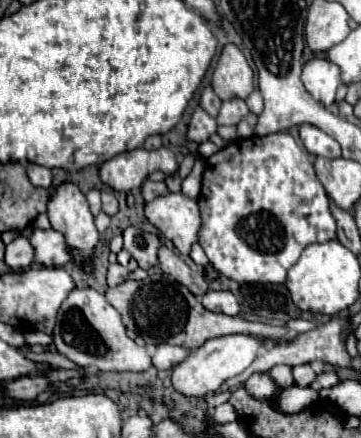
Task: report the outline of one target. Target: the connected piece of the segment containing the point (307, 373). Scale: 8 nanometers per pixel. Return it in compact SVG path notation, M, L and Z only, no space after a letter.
M304 364L304 366L296 366L294 370L294 380L298 386L310 386L314 380L316 380L316 372L310 364Z

